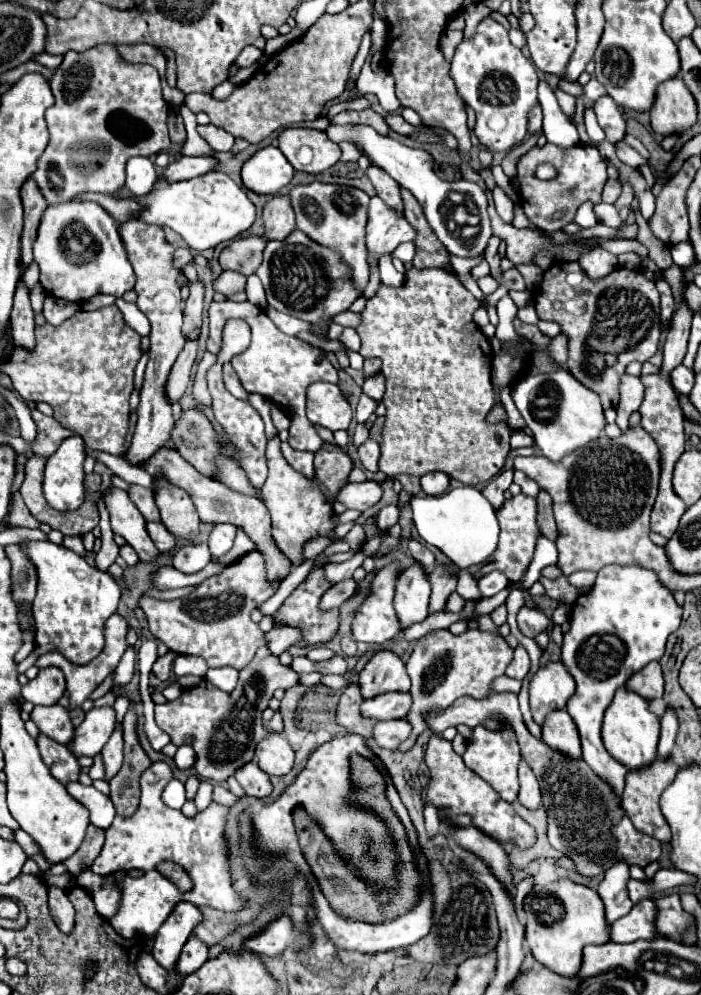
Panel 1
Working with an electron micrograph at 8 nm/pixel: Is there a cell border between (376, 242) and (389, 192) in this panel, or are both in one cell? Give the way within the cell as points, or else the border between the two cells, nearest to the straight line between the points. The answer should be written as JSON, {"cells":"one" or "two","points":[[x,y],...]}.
{"cells":"two","points":[[376,196],[380,197],[385,202],[385,205],[388,208],[391,208],[400,218],[403,217]]}

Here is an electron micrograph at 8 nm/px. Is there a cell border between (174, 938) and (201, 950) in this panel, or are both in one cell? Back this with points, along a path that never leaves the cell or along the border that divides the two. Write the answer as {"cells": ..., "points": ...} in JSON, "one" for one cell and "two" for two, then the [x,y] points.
{"cells":"two","points":[[181,979],[180,975],[176,974],[176,970],[174,970],[175,963],[179,959],[180,952],[183,950],[185,943],[195,934]]}

